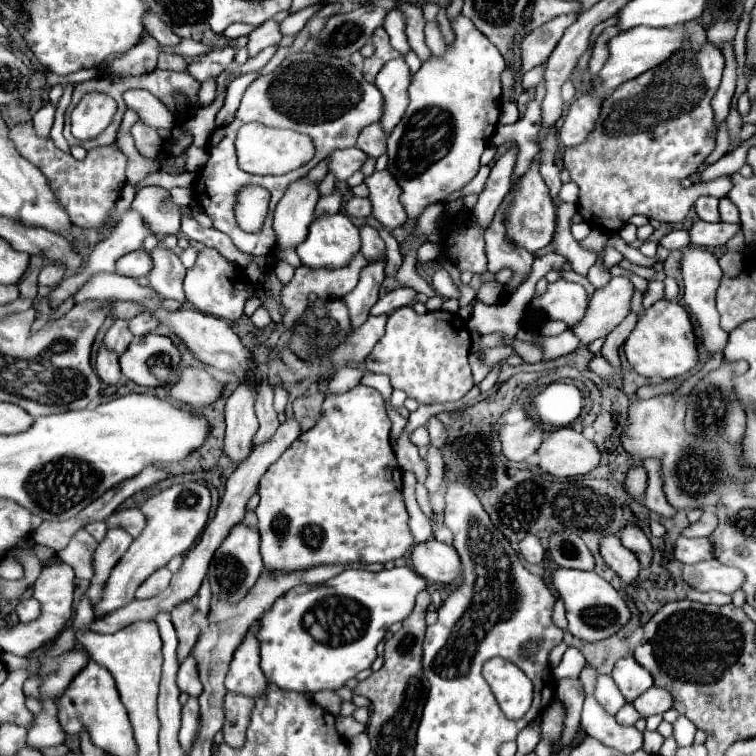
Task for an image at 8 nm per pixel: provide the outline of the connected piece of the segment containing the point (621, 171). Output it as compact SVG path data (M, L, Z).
M711 43L701 53L687 47L663 65L619 85L603 101L597 127L587 141L563 151L571 181L579 185L579 213L585 223L605 233L619 231L633 215L677 223L687 217L698 197L727 197L731 189L727 175L690 188L681 187L681 181L715 149L711 99L721 83L723 67L725 59Z

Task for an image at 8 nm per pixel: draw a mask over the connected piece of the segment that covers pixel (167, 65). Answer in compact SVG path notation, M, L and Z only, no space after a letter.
M159 53L157 59L157 67L159 69L173 69L173 71L185 71L187 61L179 55L169 55L169 53Z

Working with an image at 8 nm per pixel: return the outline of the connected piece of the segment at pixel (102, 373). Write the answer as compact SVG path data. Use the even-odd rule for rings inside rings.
M103 347L99 349L95 369L97 369L97 375L101 377L101 381L105 385L117 385L117 383L123 381L121 367L119 367L119 357L115 357L115 353L107 353Z

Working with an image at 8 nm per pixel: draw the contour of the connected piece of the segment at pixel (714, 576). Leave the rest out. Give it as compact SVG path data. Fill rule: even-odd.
M709 559L685 565L683 581L697 591L719 591L731 595L743 583L743 573L739 573L735 567L727 567L715 559Z

